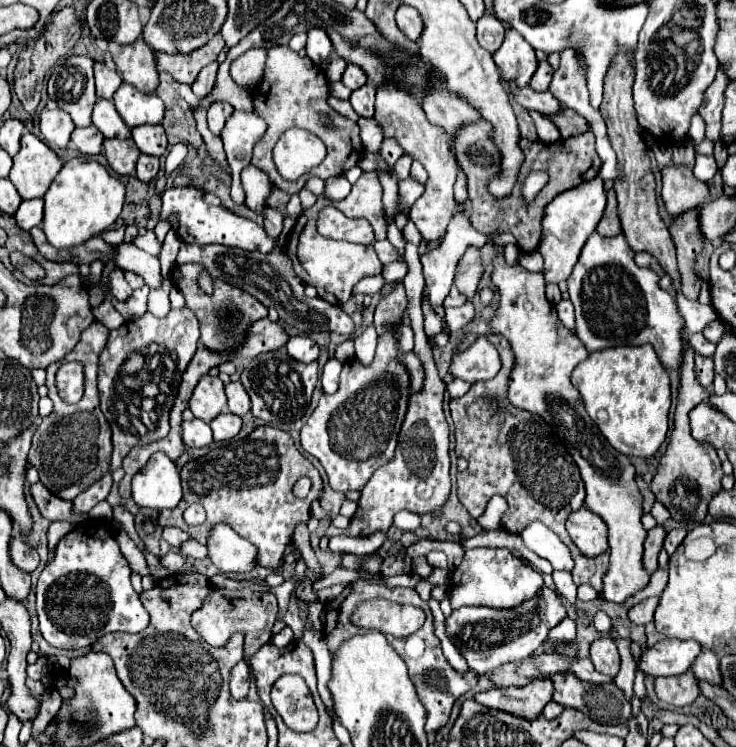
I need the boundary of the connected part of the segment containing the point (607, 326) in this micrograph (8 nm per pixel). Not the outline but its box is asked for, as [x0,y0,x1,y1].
[567,233,683,369]

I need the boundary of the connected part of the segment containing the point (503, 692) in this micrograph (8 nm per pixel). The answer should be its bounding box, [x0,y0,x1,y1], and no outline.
[475,679,553,721]

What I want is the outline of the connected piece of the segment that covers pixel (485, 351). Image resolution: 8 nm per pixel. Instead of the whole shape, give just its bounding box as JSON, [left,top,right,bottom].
[449,337,501,385]

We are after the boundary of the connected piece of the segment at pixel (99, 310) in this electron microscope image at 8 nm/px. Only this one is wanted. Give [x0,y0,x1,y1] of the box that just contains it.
[92,299,126,330]

